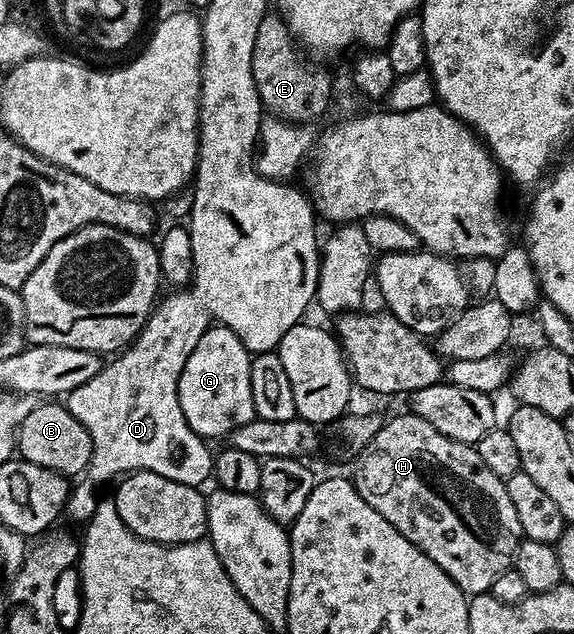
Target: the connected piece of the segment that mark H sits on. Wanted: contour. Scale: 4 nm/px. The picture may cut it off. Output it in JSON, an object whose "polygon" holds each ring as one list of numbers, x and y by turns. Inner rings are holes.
{"polygon":[[404,412,392,422,391,419,384,421,373,440,359,453,355,468,353,481,365,504,381,512,397,532,404,534,418,550,425,551,464,594,488,593,493,580,497,580,501,572,512,569,523,538,521,524,513,509,513,500,509,500,506,481,485,468,485,460,481,460,474,445,442,435,432,424]]}

